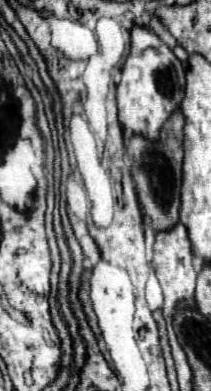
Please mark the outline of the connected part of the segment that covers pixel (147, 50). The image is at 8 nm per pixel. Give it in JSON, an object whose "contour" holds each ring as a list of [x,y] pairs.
{"contour":[[[134,25],[130,31],[130,53],[122,67],[122,79],[116,87],[118,119],[124,129],[132,129],[148,139],[158,139],[162,123],[184,97],[184,67],[172,49],[148,27]]]}

